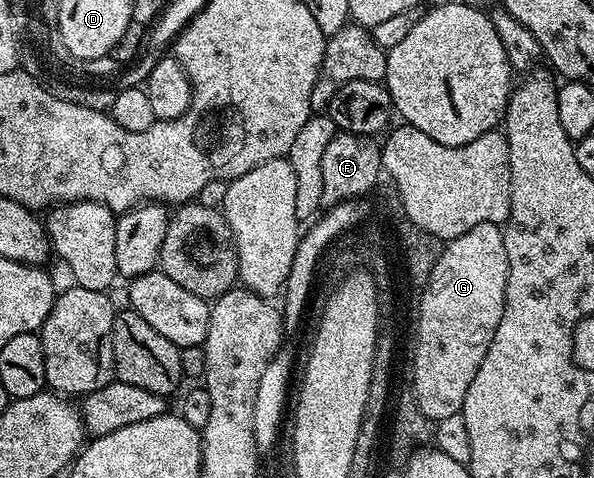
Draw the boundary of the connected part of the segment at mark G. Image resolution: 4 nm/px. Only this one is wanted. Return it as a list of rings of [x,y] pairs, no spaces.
[[[495,222],[478,224],[470,228],[470,232],[462,232],[462,236],[451,239],[438,256],[438,264],[434,264],[434,272],[430,272],[430,280],[425,284],[420,297],[416,330],[416,350],[419,353],[417,389],[421,405],[424,406],[423,411],[433,423],[463,411],[470,380],[474,380],[478,364],[482,364],[482,356],[486,356],[490,340],[494,340],[494,332],[498,332],[498,320],[502,320],[507,279],[504,231]]]

